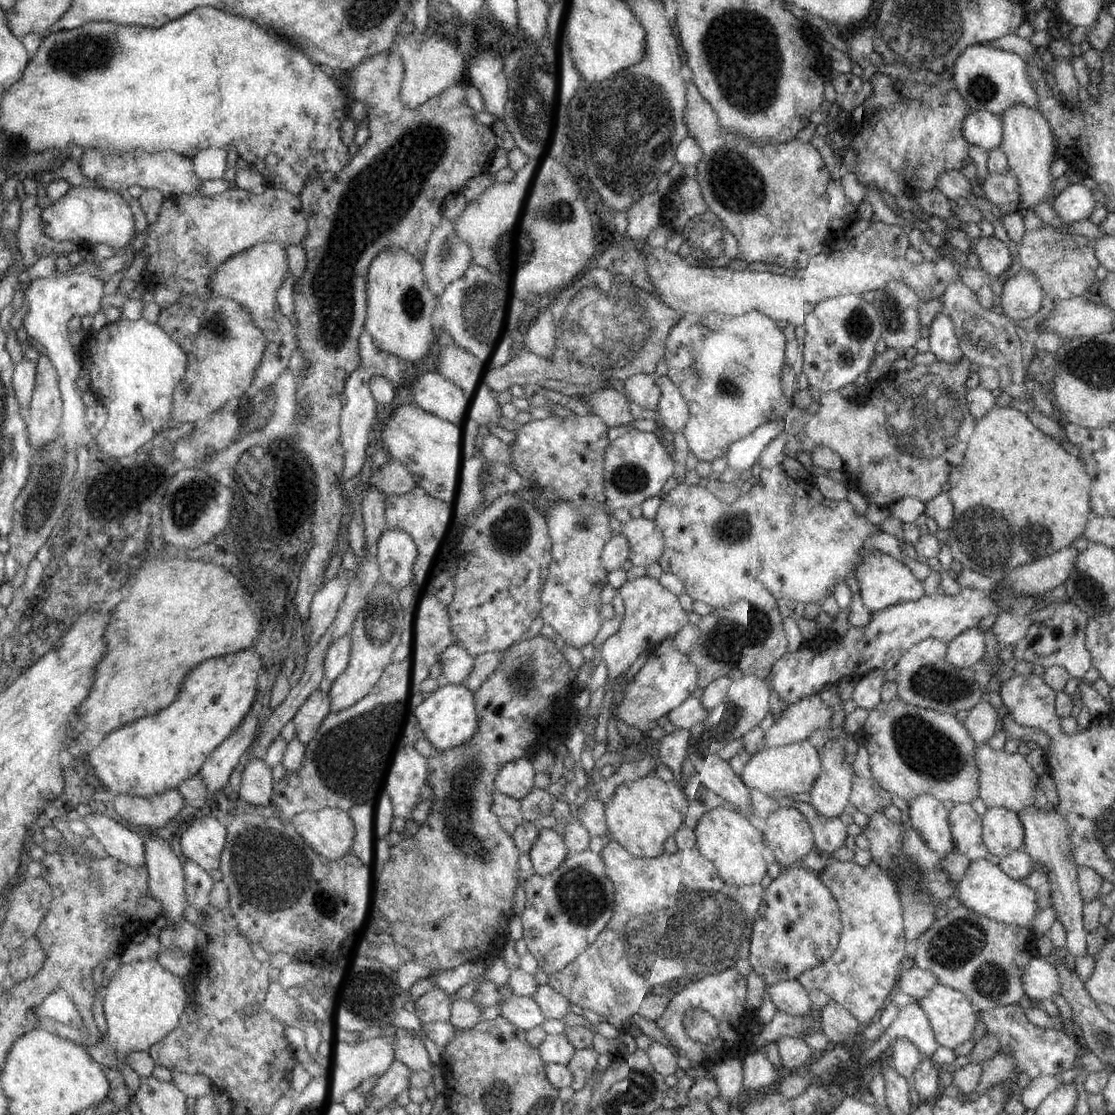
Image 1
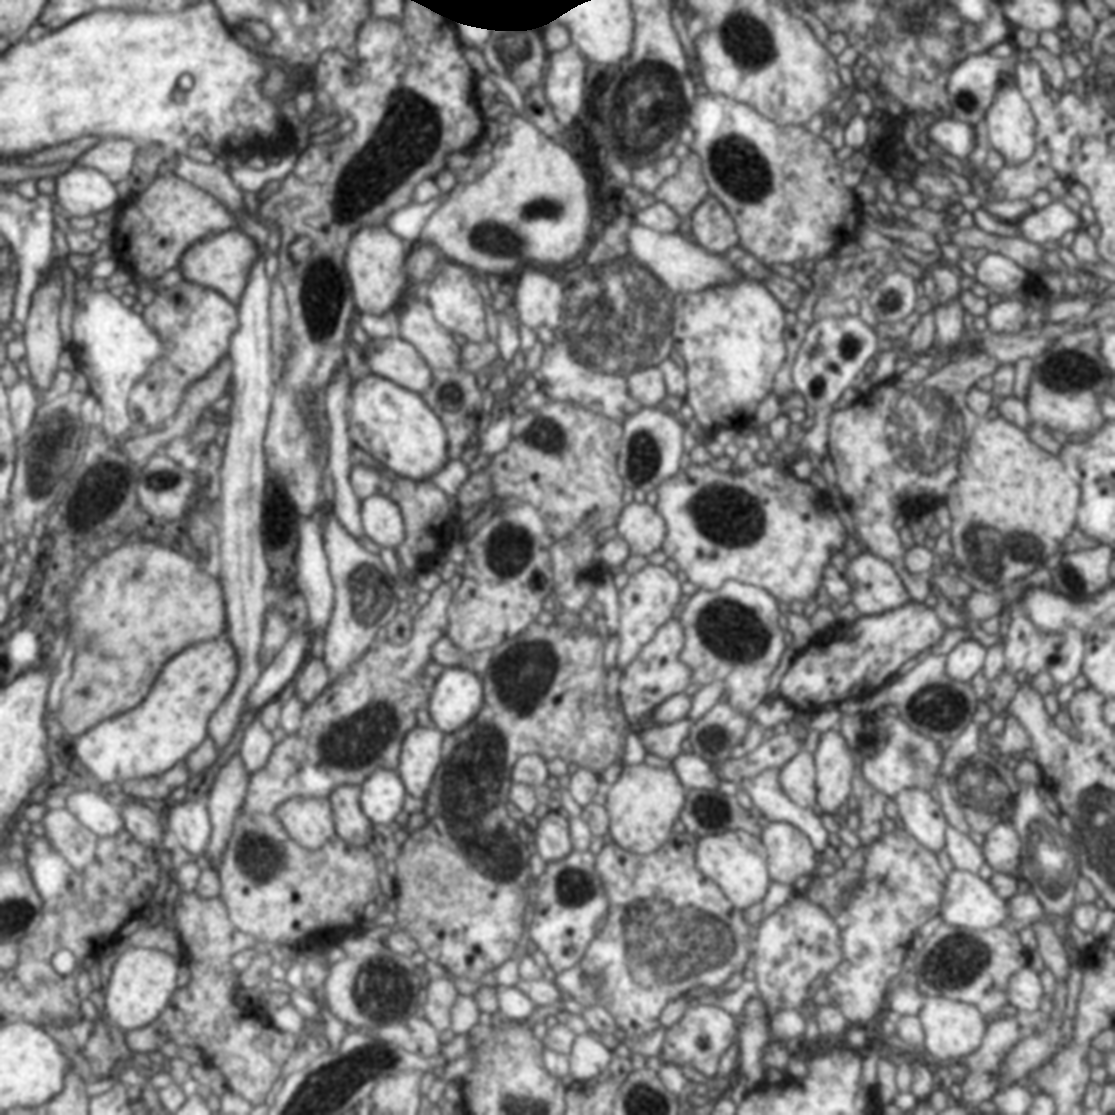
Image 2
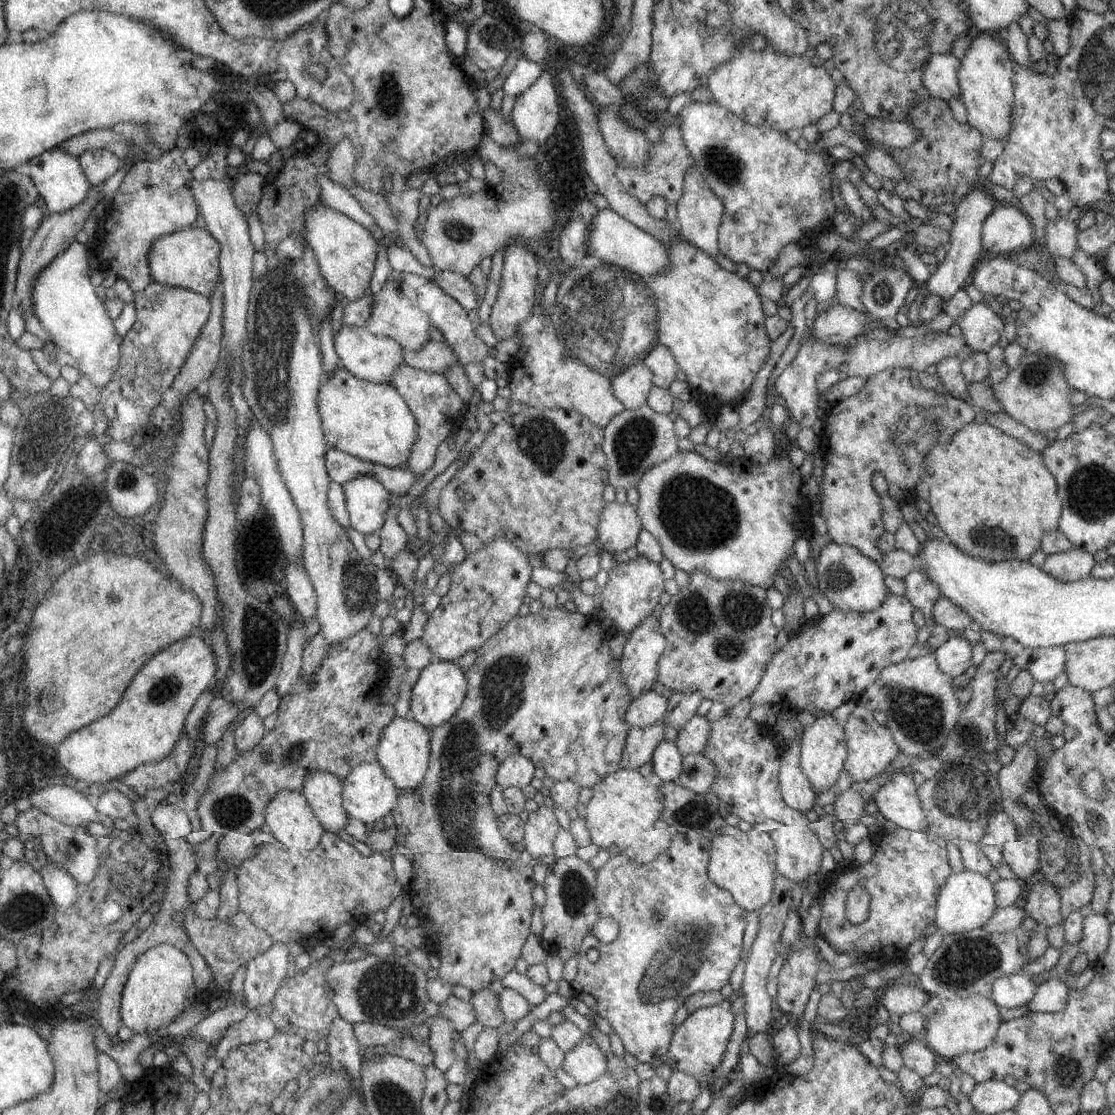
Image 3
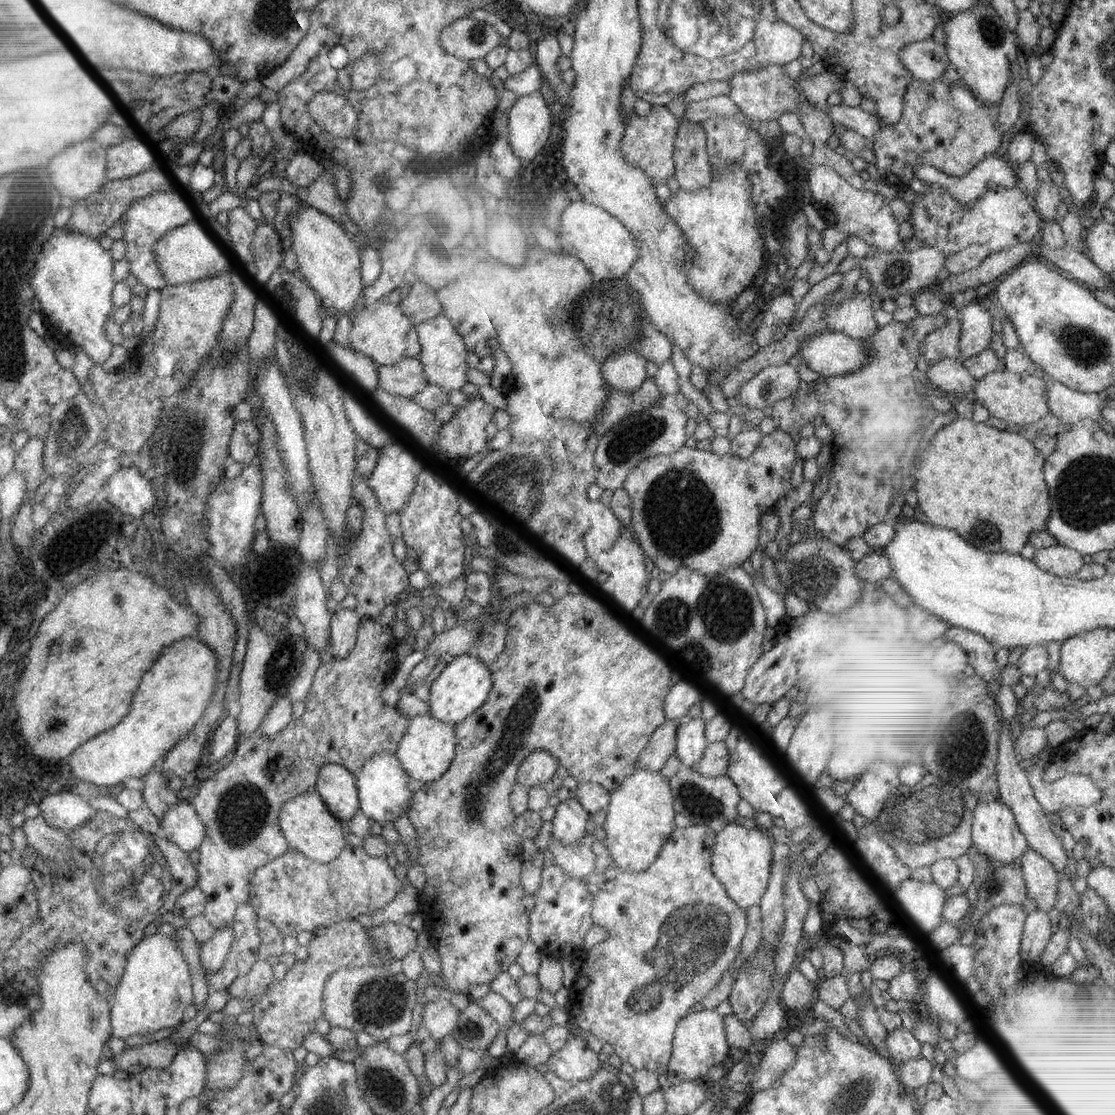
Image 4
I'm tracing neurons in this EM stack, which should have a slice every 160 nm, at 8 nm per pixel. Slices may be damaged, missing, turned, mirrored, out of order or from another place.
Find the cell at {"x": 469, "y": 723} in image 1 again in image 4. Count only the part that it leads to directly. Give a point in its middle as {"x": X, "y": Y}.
{"x": 459, "y": 693}

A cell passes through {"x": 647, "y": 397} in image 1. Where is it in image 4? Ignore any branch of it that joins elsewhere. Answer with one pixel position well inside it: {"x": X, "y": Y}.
{"x": 625, "y": 373}

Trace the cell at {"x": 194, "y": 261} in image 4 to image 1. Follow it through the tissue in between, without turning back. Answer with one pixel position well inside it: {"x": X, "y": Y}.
{"x": 254, "y": 277}

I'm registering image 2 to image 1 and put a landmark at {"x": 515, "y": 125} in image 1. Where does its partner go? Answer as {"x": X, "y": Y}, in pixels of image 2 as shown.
{"x": 504, "y": 110}

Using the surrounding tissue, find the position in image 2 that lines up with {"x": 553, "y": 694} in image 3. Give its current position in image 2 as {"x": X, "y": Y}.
{"x": 564, "y": 694}

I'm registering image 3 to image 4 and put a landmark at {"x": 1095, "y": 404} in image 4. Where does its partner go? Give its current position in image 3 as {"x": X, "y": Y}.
{"x": 1096, "y": 409}

